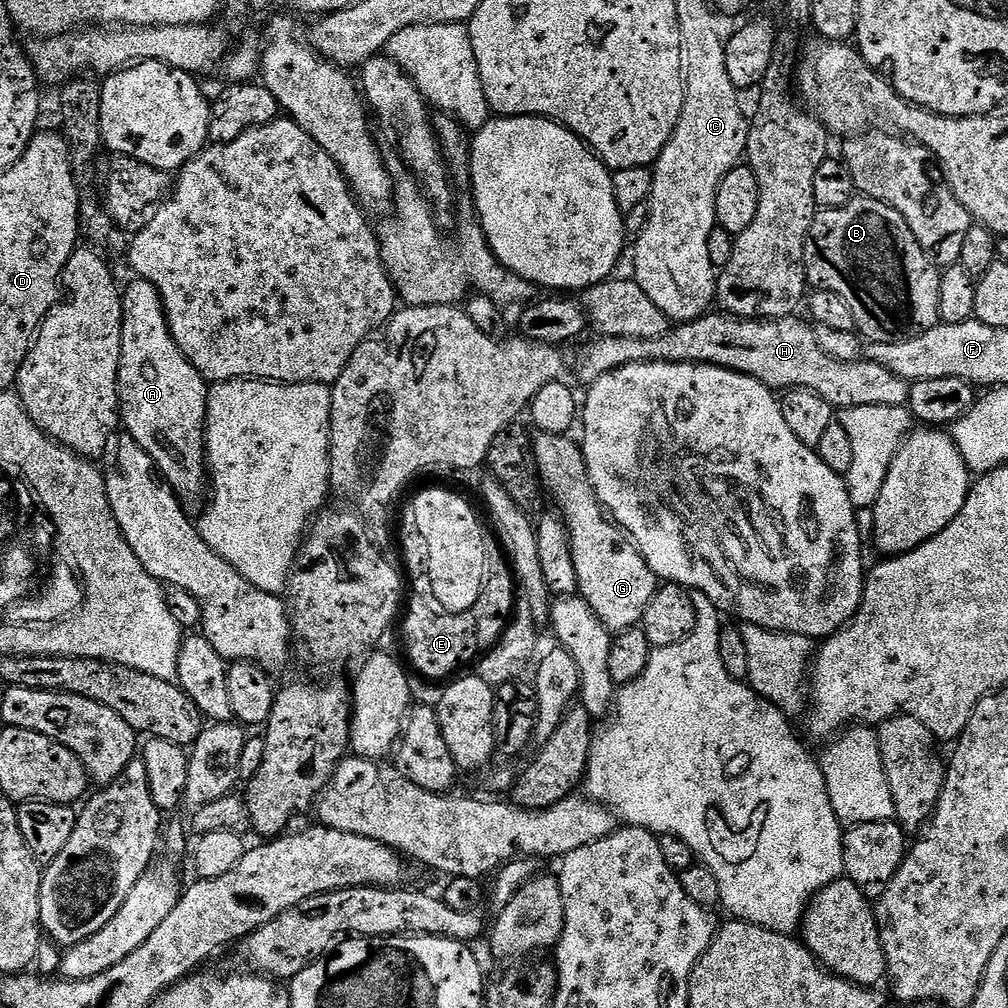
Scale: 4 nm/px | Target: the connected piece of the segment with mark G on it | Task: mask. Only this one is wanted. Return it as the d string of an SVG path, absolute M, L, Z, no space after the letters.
M540 434L535 437L532 445L532 455L536 458L536 471L541 485L548 487L550 495L556 499L559 515L563 517L564 527L568 529L568 542L572 545L572 561L574 570L578 574L578 586L580 599L586 601L590 610L598 614L598 618L608 631L613 634L627 632L629 628L637 627L643 621L644 611L654 598L658 581L655 574L646 566L640 552L632 547L623 532L617 528L611 519L605 514L596 496L592 493L592 484L588 481L588 471L584 466L584 456L579 443L576 444L567 435L549 436Z

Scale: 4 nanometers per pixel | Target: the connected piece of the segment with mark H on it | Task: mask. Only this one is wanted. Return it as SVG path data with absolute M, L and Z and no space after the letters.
M705 314L698 320L677 323L667 336L653 340L618 338L617 336L596 338L596 341L581 354L580 361L576 364L576 376L584 383L584 386L591 386L595 380L602 378L602 374L610 374L610 370L618 370L627 364L637 364L647 360L664 360L668 364L713 364L719 368L729 368L731 372L752 376L773 390L813 392L836 410L858 406L904 408L907 405L909 381L867 358L859 362L832 359L818 346L816 328L807 319L796 320L795 315L790 315L780 320L741 320L727 314L712 315Z

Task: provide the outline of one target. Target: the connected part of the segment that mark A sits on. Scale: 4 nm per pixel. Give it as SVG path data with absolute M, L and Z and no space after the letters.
M133 279L133 284L123 289L122 299L124 302L124 321L122 322L122 350L120 351L120 376L116 379L116 390L120 393L120 418L127 435L136 442L137 448L145 452L152 459L153 465L158 469L159 475L163 477L169 488L180 497L181 501L196 500L200 496L200 491L206 488L206 449L204 447L204 430L208 418L208 389L200 372L183 356L178 350L178 346L172 340L172 335L168 329L168 319L164 317L164 304L160 301L160 295L153 284L145 280Z

